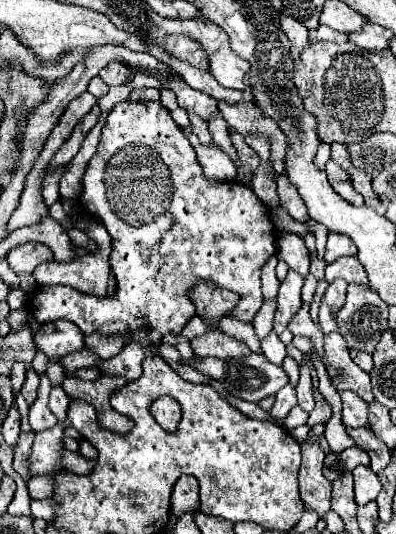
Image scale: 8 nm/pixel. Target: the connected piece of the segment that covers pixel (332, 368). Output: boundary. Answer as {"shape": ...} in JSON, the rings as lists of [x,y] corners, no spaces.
{"shape":[[[333,331],[331,335],[325,335],[323,341],[325,341],[323,361],[327,365],[327,373],[333,381],[333,385],[339,391],[343,391],[343,389],[355,391],[361,399],[371,403],[373,393],[371,393],[369,373],[365,373],[361,367],[357,367],[353,363],[353,359],[349,357],[349,347],[347,347],[345,339],[337,331]]]}

